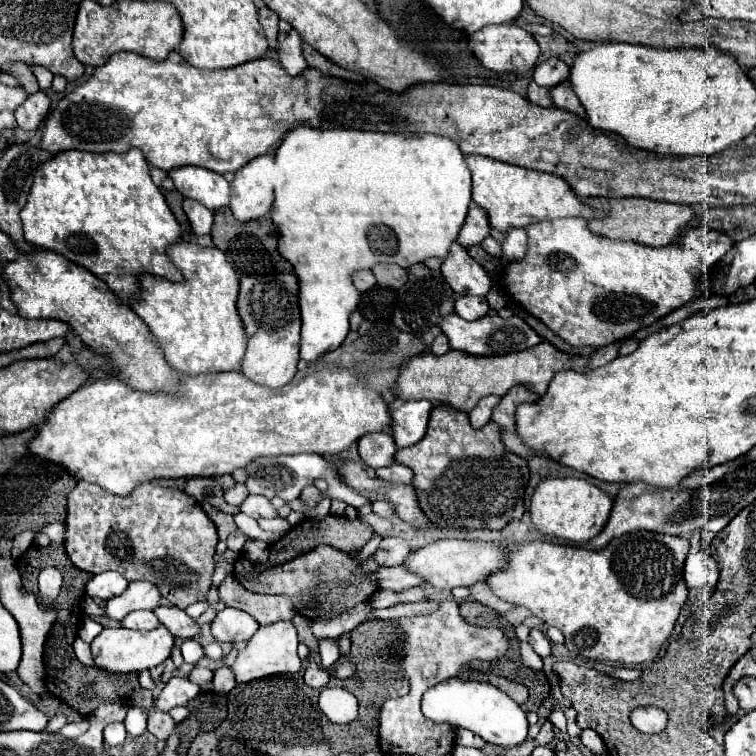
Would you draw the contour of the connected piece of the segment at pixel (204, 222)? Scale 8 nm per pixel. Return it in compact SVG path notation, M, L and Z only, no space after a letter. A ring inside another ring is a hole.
M191 198L183 200L183 210L191 222L191 228L197 236L201 234L209 234L211 226L213 226L213 212L209 208L203 208L201 202L195 202Z

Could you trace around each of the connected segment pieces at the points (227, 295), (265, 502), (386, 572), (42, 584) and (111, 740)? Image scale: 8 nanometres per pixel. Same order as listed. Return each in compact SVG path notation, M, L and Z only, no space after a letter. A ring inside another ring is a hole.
M177 242L169 246L167 254L175 262L175 266L183 272L185 282L175 284L175 282L167 282L151 274L141 276L141 300L131 304L135 314L145 322L145 326L157 338L159 348L163 350L163 356L171 368L189 376L197 376L205 372L233 372L233 370L239 372L249 336L245 332L243 320L237 310L239 276L235 268L227 262L225 254L215 246L203 248L195 242Z
M249 494L249 496L243 500L243 504L239 506L239 510L241 510L243 514L255 518L255 520L259 520L259 518L279 518L275 506L273 506L271 500L265 498L265 496L253 496L253 494Z
M405 566L379 568L377 580L379 580L379 588L387 588L393 592L403 592L403 590L409 590L409 588L423 584L423 578L409 572Z
M44 568L38 575L38 590L40 597L47 598L55 604L62 583L63 575L56 568Z
M111 722L111 724L107 724L103 736L105 736L105 742L109 746L121 746L125 742L125 736L127 736L123 722Z

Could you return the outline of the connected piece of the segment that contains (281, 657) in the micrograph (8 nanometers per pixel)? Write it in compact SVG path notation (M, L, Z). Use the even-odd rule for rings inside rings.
M291 622L261 626L255 636L247 642L247 646L237 654L231 670L235 674L237 684L245 684L257 678L273 676L273 674L295 674L301 670L301 660L297 654L297 630Z

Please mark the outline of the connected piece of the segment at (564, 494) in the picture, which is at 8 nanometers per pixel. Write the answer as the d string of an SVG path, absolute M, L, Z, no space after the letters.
M547 478L533 494L531 520L543 534L581 544L595 538L605 528L611 508L613 498L583 478Z

